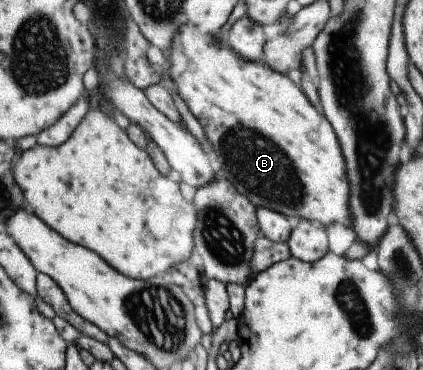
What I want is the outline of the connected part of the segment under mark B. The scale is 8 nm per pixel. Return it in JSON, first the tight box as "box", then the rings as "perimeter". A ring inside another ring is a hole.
{"box":[167,23,350,228],"perimeter":[[[188,23],[173,36],[167,65],[169,77],[191,115],[201,126],[210,148],[221,163],[220,176],[233,186],[253,207],[265,208],[291,221],[304,219],[319,226],[339,223],[350,228],[349,184],[345,162],[337,138],[329,122],[305,98],[290,77],[269,71],[262,62],[255,63],[213,42],[213,33],[197,29]]]}

